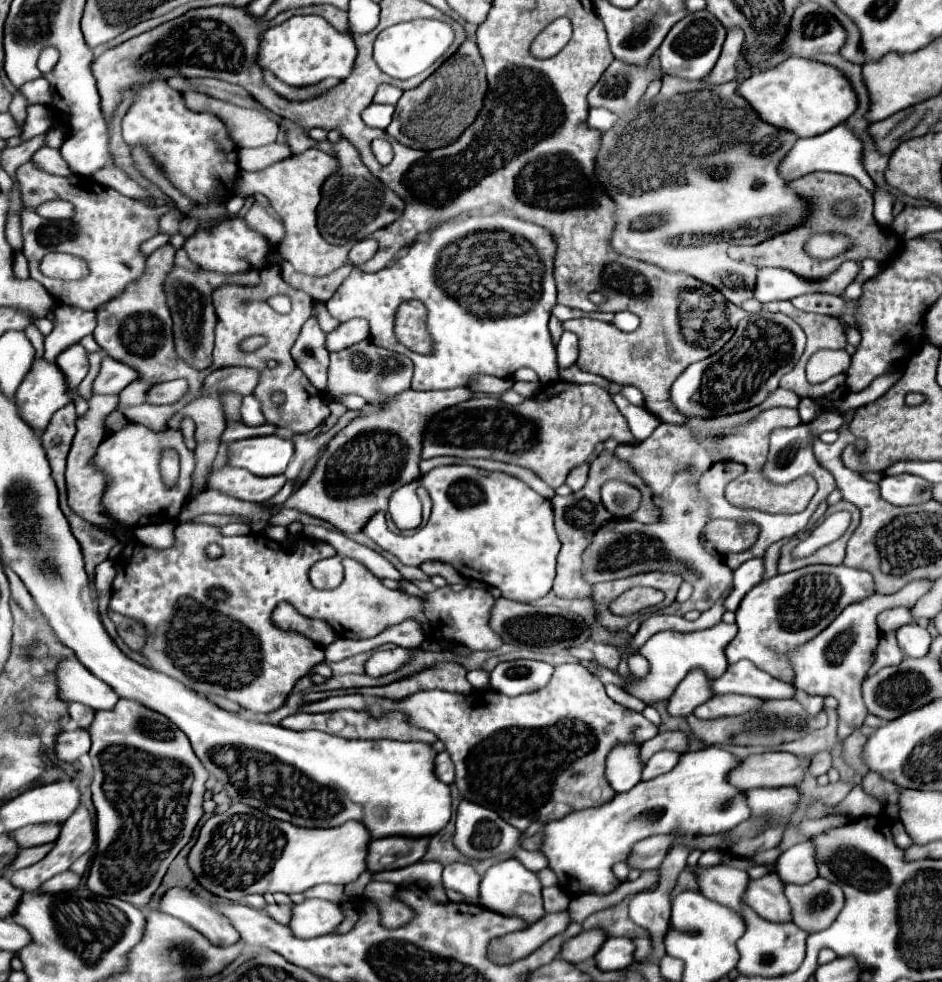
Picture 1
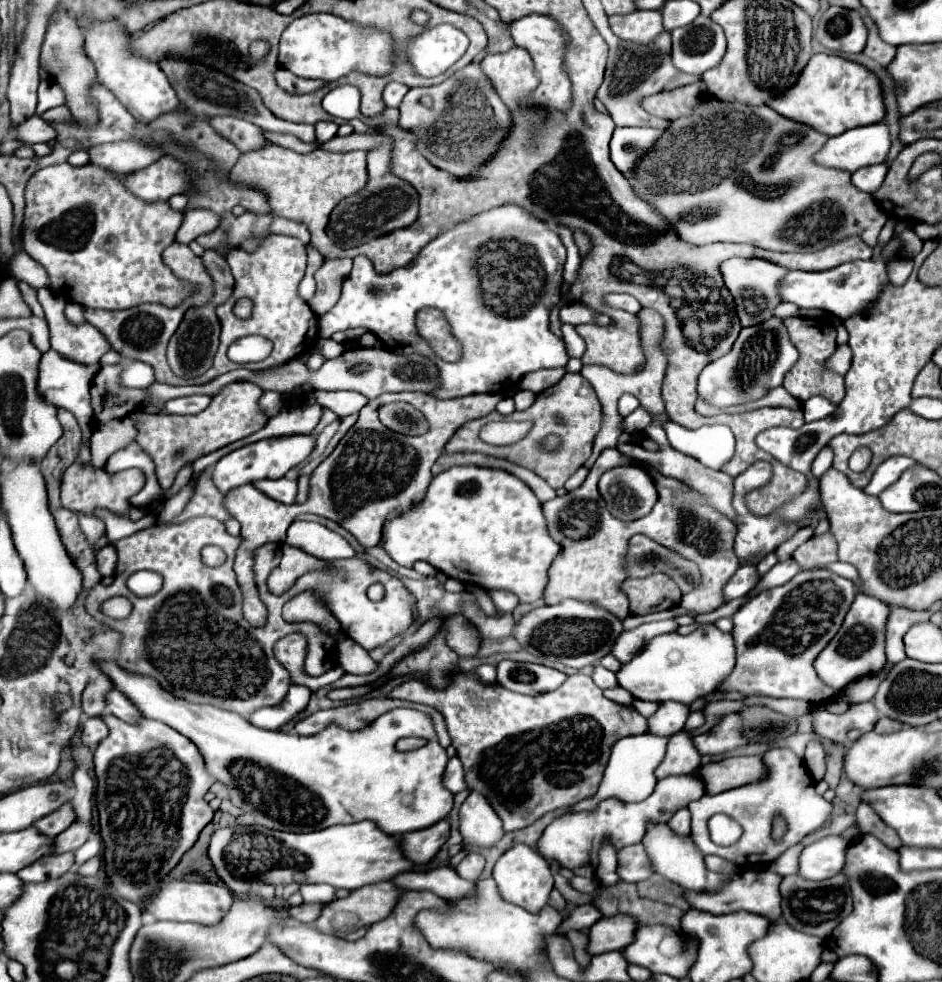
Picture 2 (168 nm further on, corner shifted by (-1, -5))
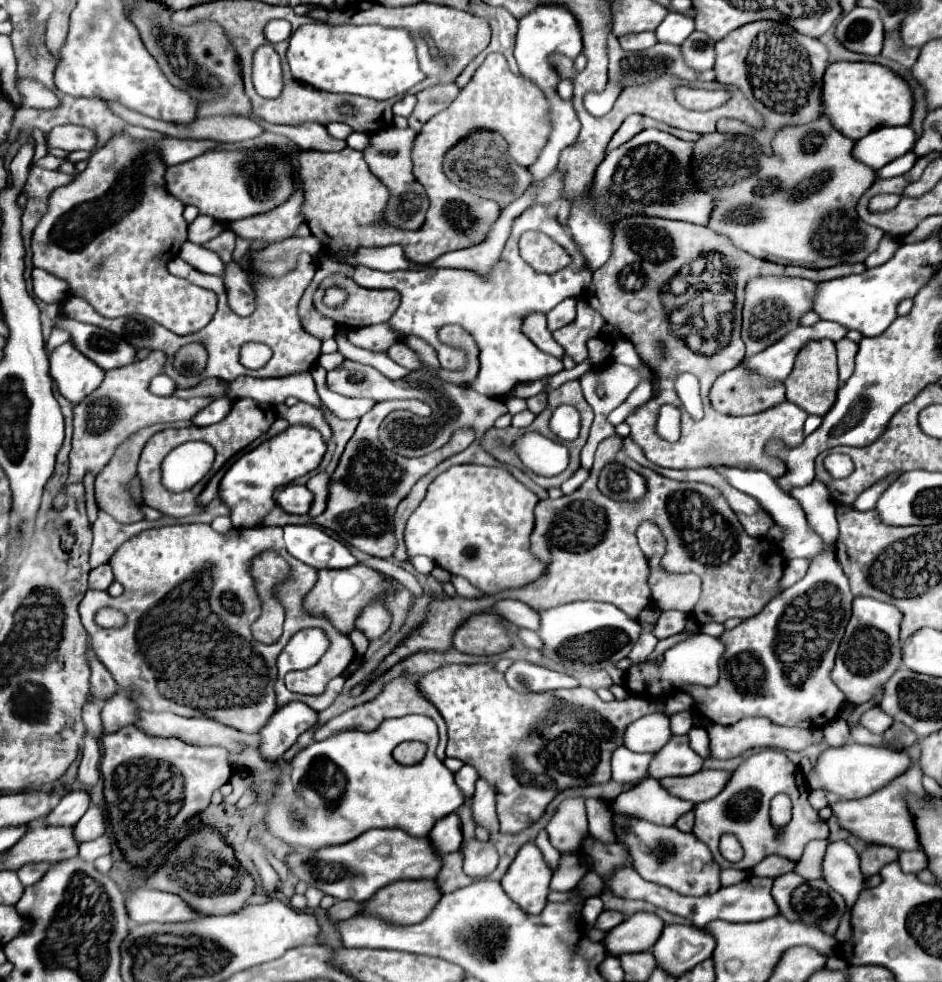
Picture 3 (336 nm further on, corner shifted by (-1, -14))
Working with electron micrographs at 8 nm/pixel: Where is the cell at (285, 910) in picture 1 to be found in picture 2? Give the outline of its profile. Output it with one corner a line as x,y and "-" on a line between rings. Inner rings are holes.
317,902
317,904
301,904
301,906
291,906
289,908
289,916
295,920
295,922
305,922
305,924
313,924
321,910
323,910
325,904

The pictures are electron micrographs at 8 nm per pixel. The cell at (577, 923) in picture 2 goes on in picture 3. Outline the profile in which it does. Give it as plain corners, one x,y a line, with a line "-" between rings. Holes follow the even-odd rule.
603,911
603,913
599,915
595,927
597,927
599,931
605,931
605,933
607,933
607,931
611,931
613,927
617,927
623,919
625,919
625,915
621,915
619,911

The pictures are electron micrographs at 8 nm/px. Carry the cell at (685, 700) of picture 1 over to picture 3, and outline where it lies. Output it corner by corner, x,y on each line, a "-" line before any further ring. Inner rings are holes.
651,713
627,727
625,747
637,753
655,753
663,749
671,737
673,733
669,717
663,713

